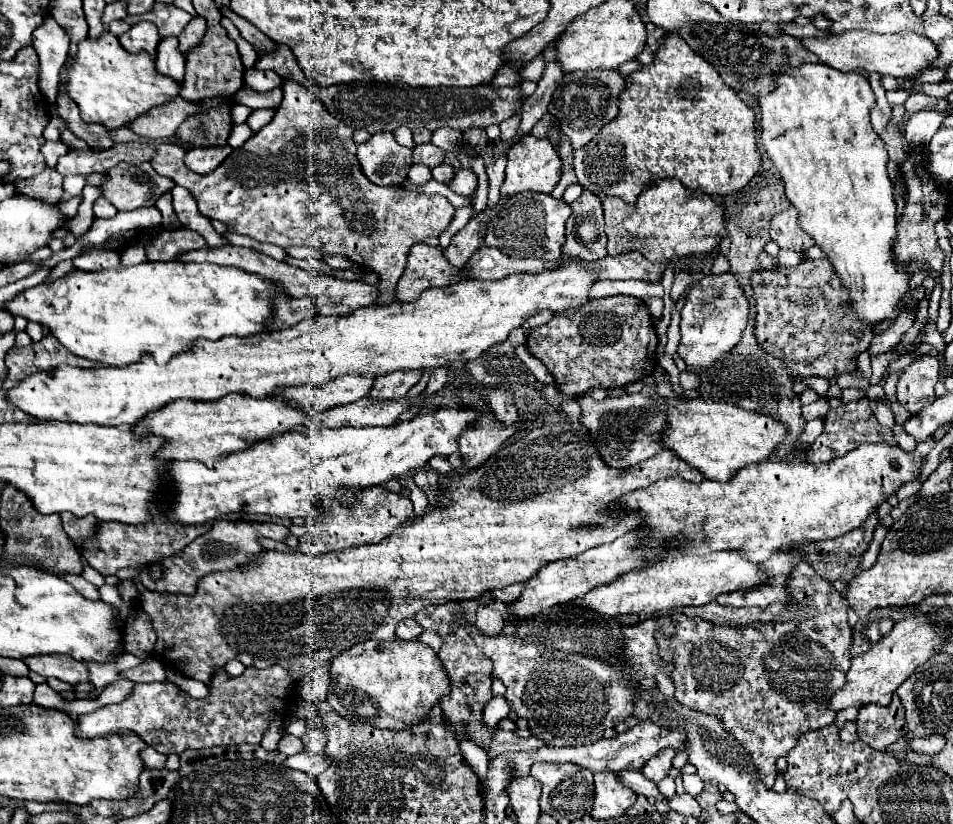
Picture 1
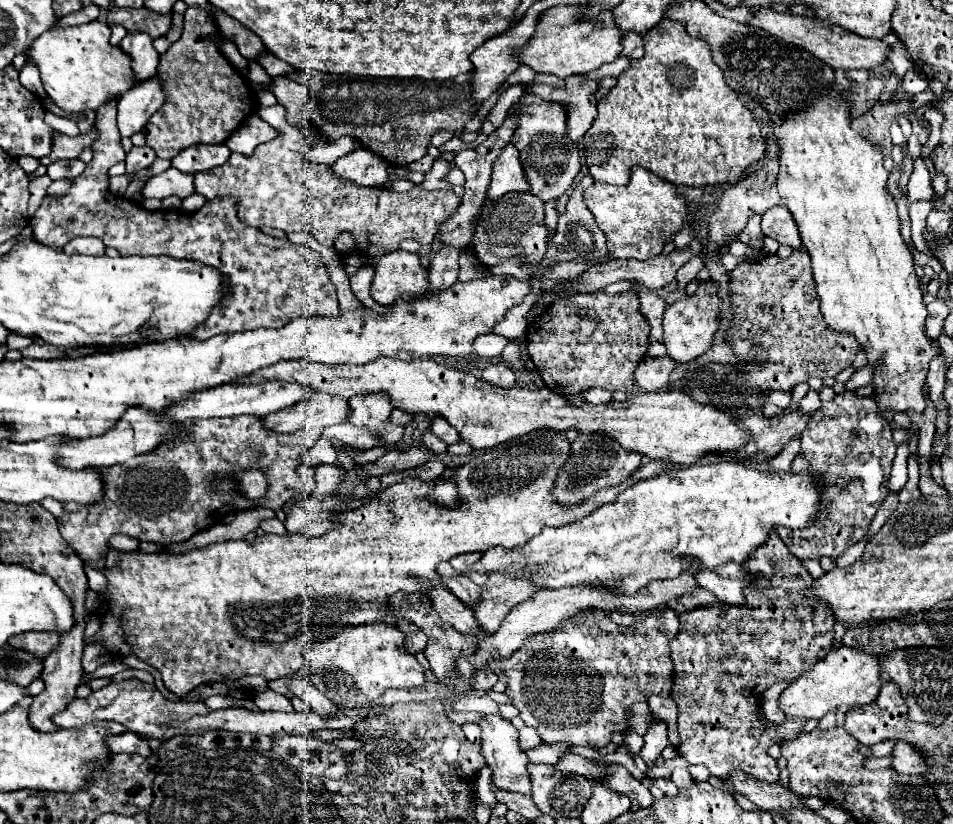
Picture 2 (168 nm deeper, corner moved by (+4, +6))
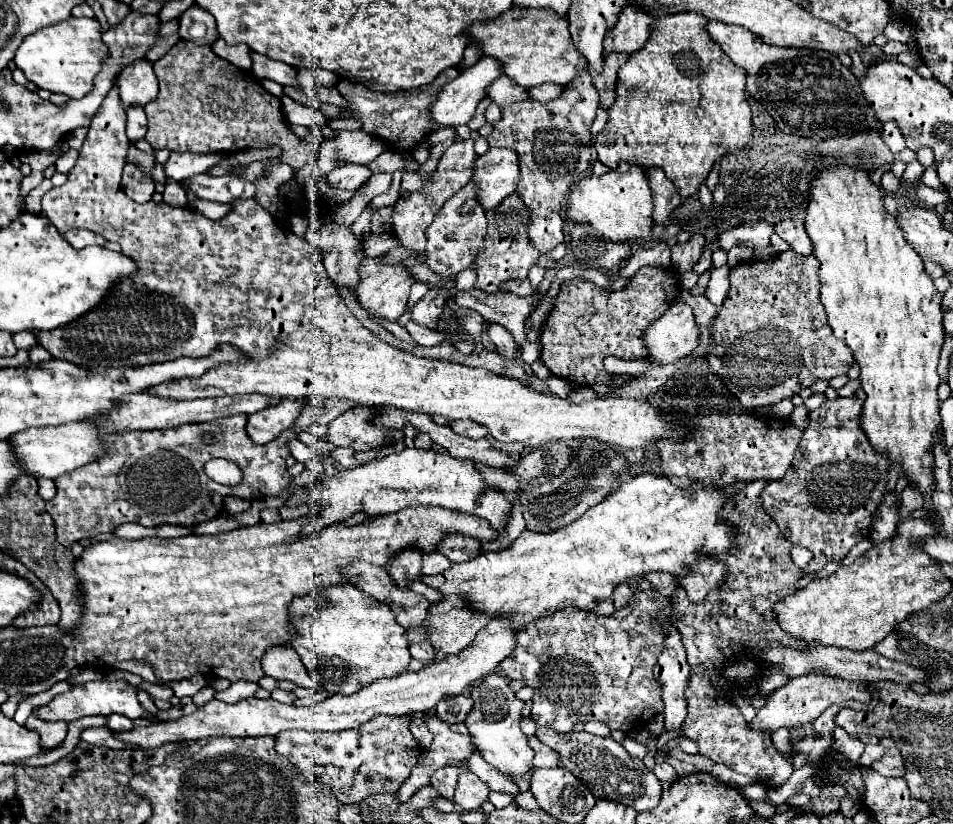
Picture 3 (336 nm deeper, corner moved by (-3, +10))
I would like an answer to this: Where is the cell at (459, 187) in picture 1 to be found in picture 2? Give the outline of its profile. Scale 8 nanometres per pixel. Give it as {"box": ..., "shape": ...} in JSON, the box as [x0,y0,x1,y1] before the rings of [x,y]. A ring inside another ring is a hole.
{"box":[420,162,452,190],"shape":[[[436,162],[430,168],[430,172],[426,172],[426,178],[424,178],[424,182],[420,186],[426,188],[426,190],[450,190],[452,184],[450,184],[450,180],[446,180],[448,172],[450,172],[450,164]]]}

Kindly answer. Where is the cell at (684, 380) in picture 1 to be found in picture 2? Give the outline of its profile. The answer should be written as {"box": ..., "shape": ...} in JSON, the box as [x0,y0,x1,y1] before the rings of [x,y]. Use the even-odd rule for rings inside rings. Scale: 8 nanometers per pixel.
{"box":[634,356,678,390],"shape":[[[646,356],[634,372],[634,378],[642,390],[660,390],[666,388],[670,382],[670,374],[678,364],[670,358],[652,358]]]}

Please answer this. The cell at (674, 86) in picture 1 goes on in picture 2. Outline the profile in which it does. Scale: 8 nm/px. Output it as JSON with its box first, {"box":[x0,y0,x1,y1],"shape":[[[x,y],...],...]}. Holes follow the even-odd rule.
{"box":[582,18,766,186],"shape":[[[668,18],[660,20],[660,24],[656,24],[656,28],[650,28],[644,34],[644,56],[640,60],[634,60],[630,64],[630,68],[624,70],[618,76],[618,84],[606,96],[602,96],[602,100],[598,102],[598,116],[596,116],[592,128],[584,134],[582,146],[584,146],[584,152],[586,152],[586,166],[590,170],[590,176],[596,182],[608,182],[608,184],[614,184],[614,186],[628,186],[628,174],[632,172],[634,166],[642,166],[642,168],[654,172],[656,176],[660,176],[660,178],[664,178],[672,184],[684,184],[684,186],[708,186],[708,184],[724,184],[724,182],[734,184],[734,182],[740,180],[742,172],[748,166],[758,162],[758,158],[762,156],[762,152],[766,148],[758,122],[754,120],[752,112],[738,100],[736,92],[732,92],[732,88],[728,88],[728,84],[724,82],[722,70],[712,62],[712,54],[710,54],[708,44],[700,38],[688,36],[688,32],[684,28],[684,22],[676,22],[676,20],[668,20]]]}

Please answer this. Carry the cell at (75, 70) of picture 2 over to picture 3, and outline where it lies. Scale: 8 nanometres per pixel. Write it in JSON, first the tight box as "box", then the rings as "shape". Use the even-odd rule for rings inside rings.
{"box":[15,18,107,98],"shape":[[[67,18],[59,24],[51,24],[51,28],[43,28],[43,32],[35,32],[35,36],[27,36],[19,46],[19,54],[15,56],[17,68],[25,74],[25,78],[39,88],[61,92],[69,98],[83,98],[93,84],[101,68],[101,60],[107,58],[107,46],[101,42],[101,30],[95,18]]]}

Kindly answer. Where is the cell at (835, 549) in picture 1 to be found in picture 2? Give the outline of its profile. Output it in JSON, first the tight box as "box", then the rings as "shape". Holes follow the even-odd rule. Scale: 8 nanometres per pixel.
{"box":[776,392,896,560],"shape":[[[842,392],[812,414],[800,440],[802,450],[792,462],[792,472],[812,470],[824,478],[826,498],[822,502],[822,518],[806,530],[778,528],[776,532],[800,560],[818,560],[822,556],[836,560],[868,534],[878,506],[886,500],[890,468],[896,456],[892,430],[888,420],[880,416],[872,396]]]}

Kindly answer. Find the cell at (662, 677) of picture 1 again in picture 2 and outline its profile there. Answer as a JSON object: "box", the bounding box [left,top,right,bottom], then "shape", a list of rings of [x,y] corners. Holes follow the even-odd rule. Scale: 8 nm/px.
{"box":[648,696,678,746],"shape":[[[650,696],[648,704],[650,704],[652,714],[656,714],[658,718],[662,718],[668,724],[668,738],[672,744],[678,746],[678,742],[676,742],[676,738],[678,738],[678,734],[676,734],[676,702],[672,698]]]}

